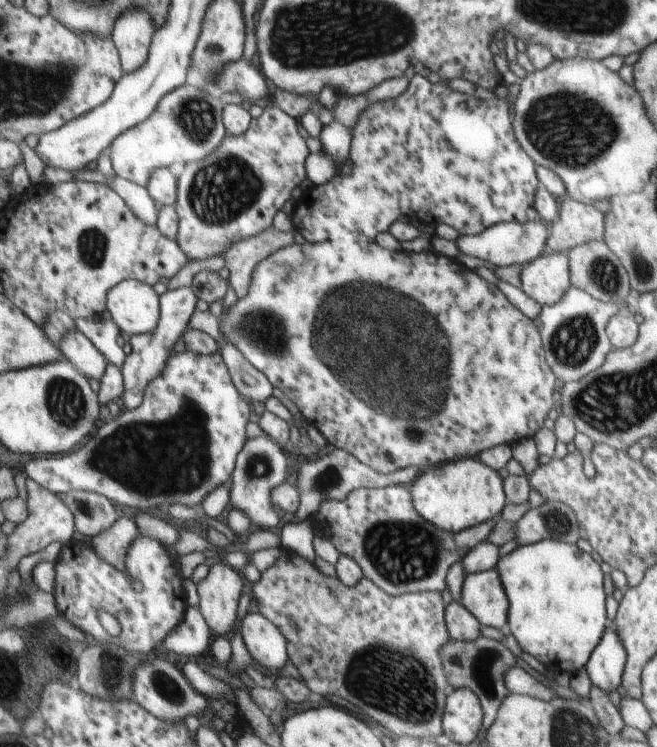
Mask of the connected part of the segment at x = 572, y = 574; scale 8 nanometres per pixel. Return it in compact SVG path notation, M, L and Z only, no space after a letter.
M545 538L529 545L520 545L500 557L496 570L509 602L506 631L516 639L521 650L534 656L546 667L556 666L561 672L575 674L584 668L607 629L608 620L603 573L590 553L584 552L577 544Z

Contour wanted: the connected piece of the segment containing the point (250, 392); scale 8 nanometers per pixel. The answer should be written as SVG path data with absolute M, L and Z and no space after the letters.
M225 337L224 344L220 344L219 352L223 356L234 386L244 398L254 402L256 400L265 402L269 396L272 396L273 386L270 381L244 359L237 348L225 340Z

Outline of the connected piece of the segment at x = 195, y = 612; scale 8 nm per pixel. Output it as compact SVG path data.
M186 607L178 626L161 642L159 649L186 656L196 656L208 648L211 630L197 607Z

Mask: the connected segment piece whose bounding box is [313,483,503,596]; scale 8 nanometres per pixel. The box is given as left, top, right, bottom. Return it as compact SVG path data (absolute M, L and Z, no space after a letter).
M400 483L385 487L364 487L354 489L344 500L323 500L313 516L322 524L330 540L341 555L351 556L362 569L363 576L369 578L385 593L398 596L404 593L442 592L447 585L449 568L466 556L478 543L489 538L495 524L503 520L502 513L482 524L451 533L438 528L422 518L413 505L411 490Z

